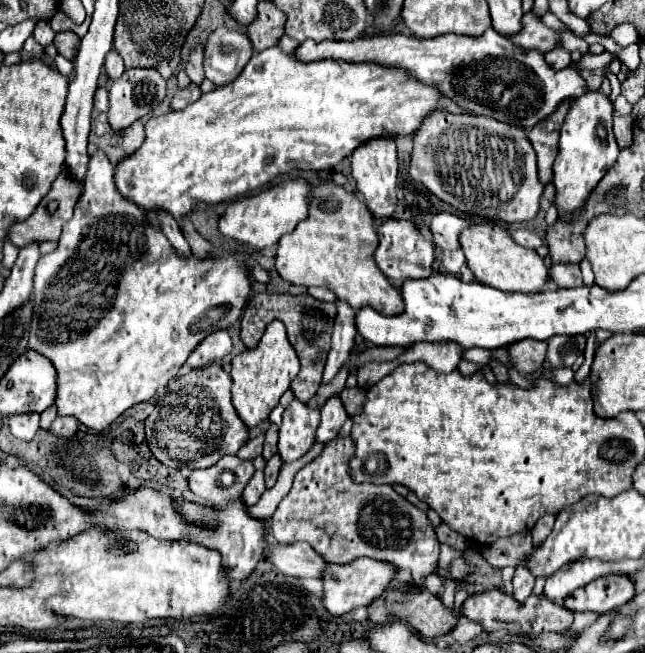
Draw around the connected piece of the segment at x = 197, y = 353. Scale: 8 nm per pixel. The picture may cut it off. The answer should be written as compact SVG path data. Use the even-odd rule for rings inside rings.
M220 330L220 332L212 332L210 336L206 336L198 346L196 350L188 356L186 364L192 366L192 368L202 368L206 364L212 364L220 358L224 358L226 354L230 354L232 350L232 340L230 340L230 334L226 330Z

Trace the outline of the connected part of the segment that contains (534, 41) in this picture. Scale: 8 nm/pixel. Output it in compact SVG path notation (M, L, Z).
M532 12L524 14L524 30L516 36L510 36L510 40L520 48L540 50L542 54L546 54L550 48L560 46L560 36L548 26L544 26L544 22Z

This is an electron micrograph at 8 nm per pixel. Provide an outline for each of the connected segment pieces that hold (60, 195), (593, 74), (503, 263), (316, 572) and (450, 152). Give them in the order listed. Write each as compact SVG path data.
M62 172L52 184L48 196L44 196L44 200L38 204L36 212L32 212L28 220L16 222L12 224L12 228L8 228L8 240L16 248L24 248L24 244L44 240L56 242L60 238L62 224L72 218L80 192L82 182L74 182Z
M582 68L580 74L586 78L588 88L592 88L592 90L600 90L602 80L604 80L604 76L606 76L606 68L602 68L602 70L588 70L588 68Z
M492 222L472 224L460 232L460 246L466 254L468 268L474 272L480 284L498 288L502 292L542 292L548 284L548 268L536 250L516 244L510 232L502 226L492 226Z
M308 542L296 544L268 544L266 560L270 560L278 572L294 578L322 578L326 562L310 548Z
M432 112L414 134L414 152L410 162L410 176L422 182L432 194L450 206L488 220L504 222L524 222L532 220L540 208L540 196L544 186L538 180L536 152L520 126L502 124L486 116Z

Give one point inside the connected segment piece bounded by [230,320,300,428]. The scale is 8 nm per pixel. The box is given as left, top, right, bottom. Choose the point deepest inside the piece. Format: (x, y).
(260, 376)

